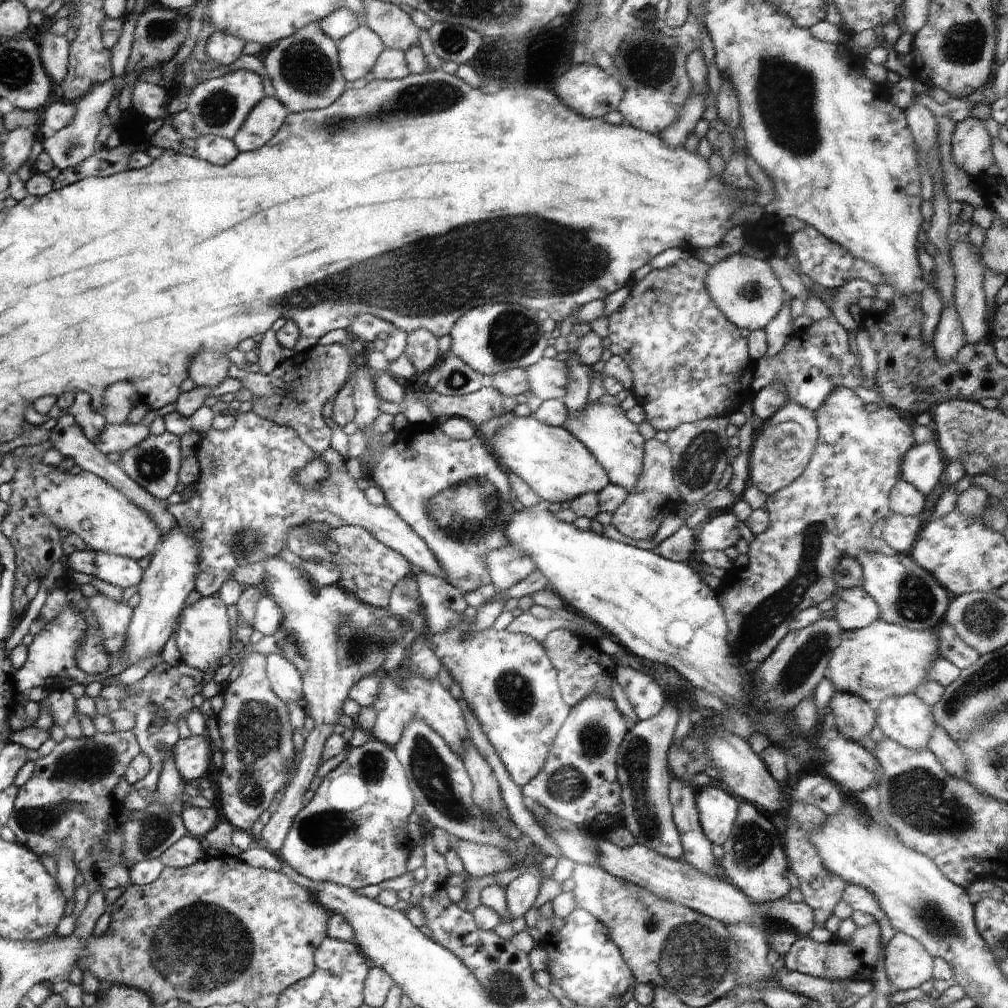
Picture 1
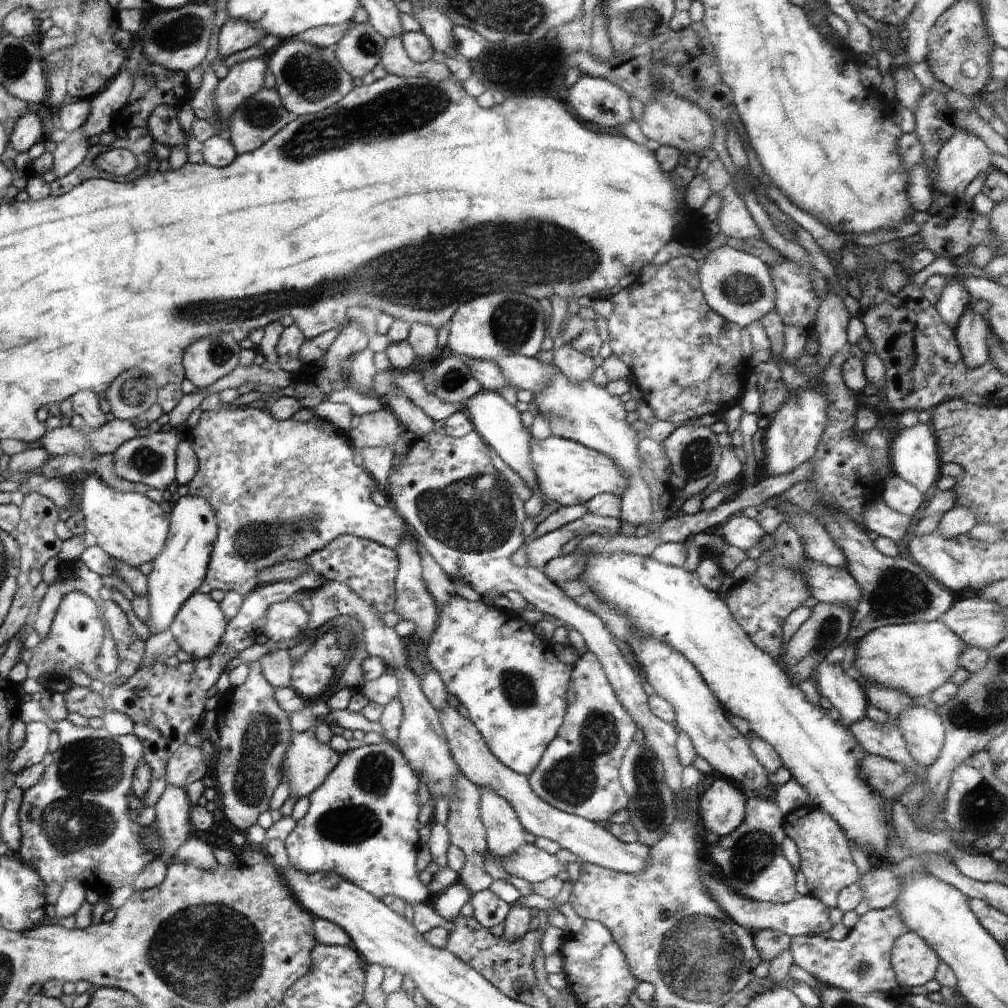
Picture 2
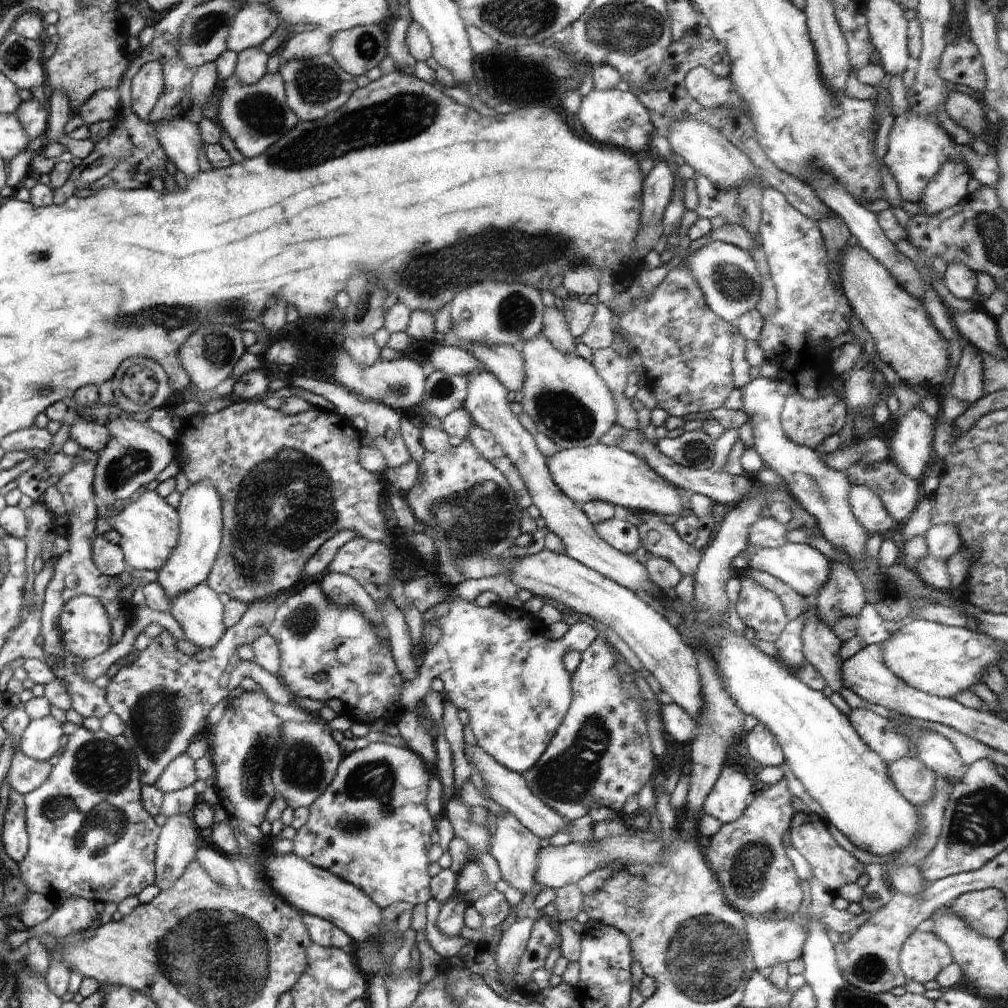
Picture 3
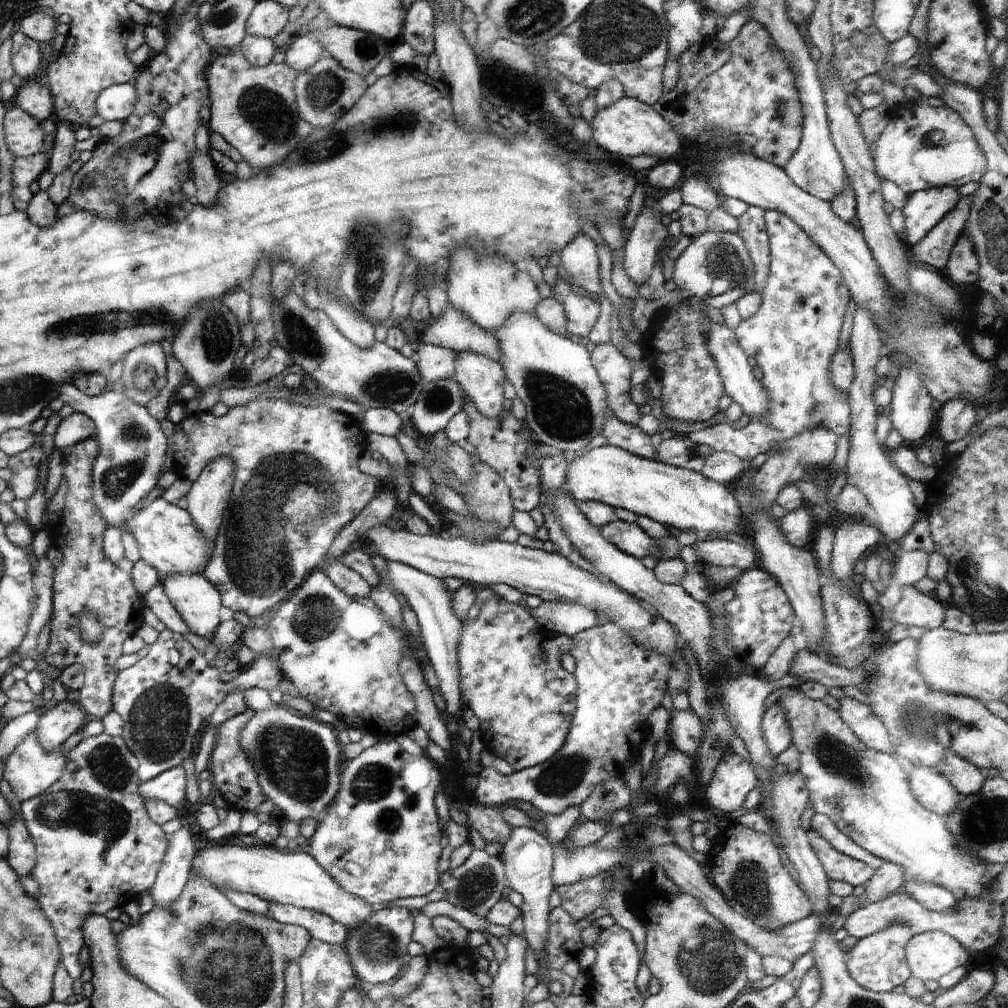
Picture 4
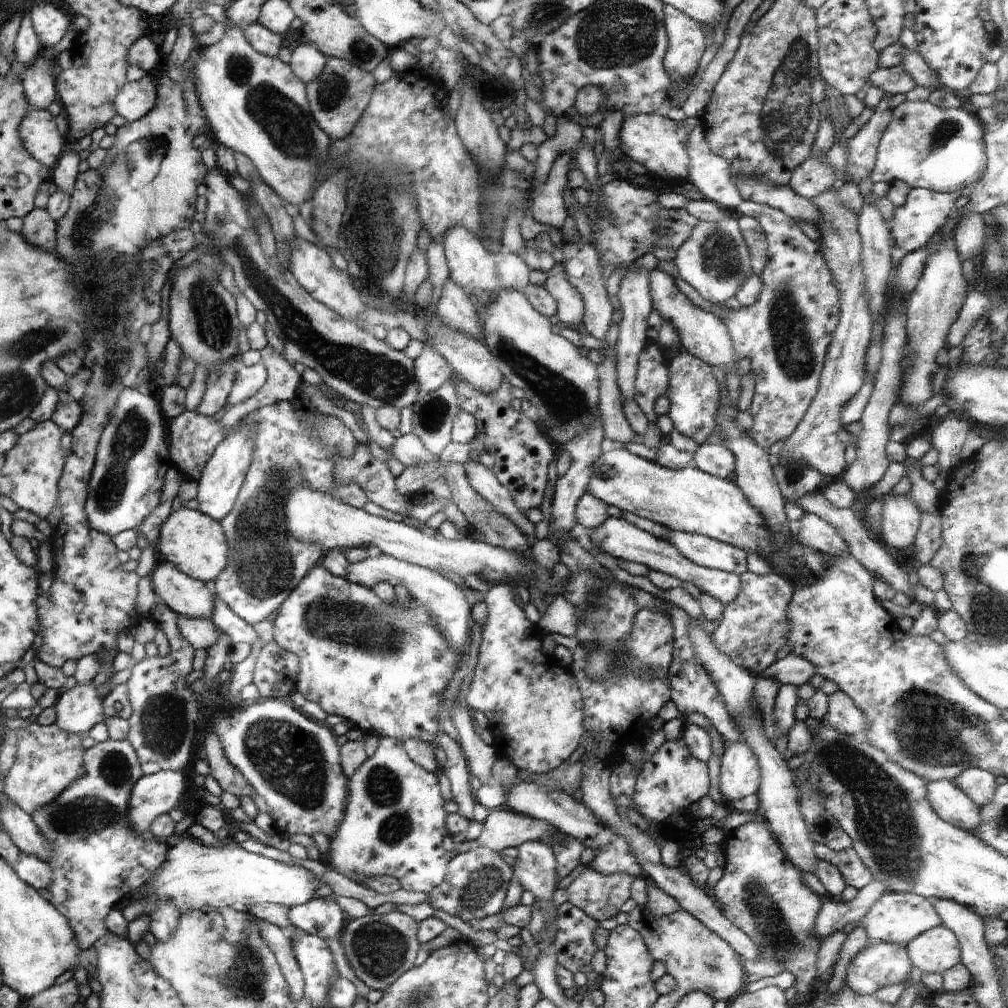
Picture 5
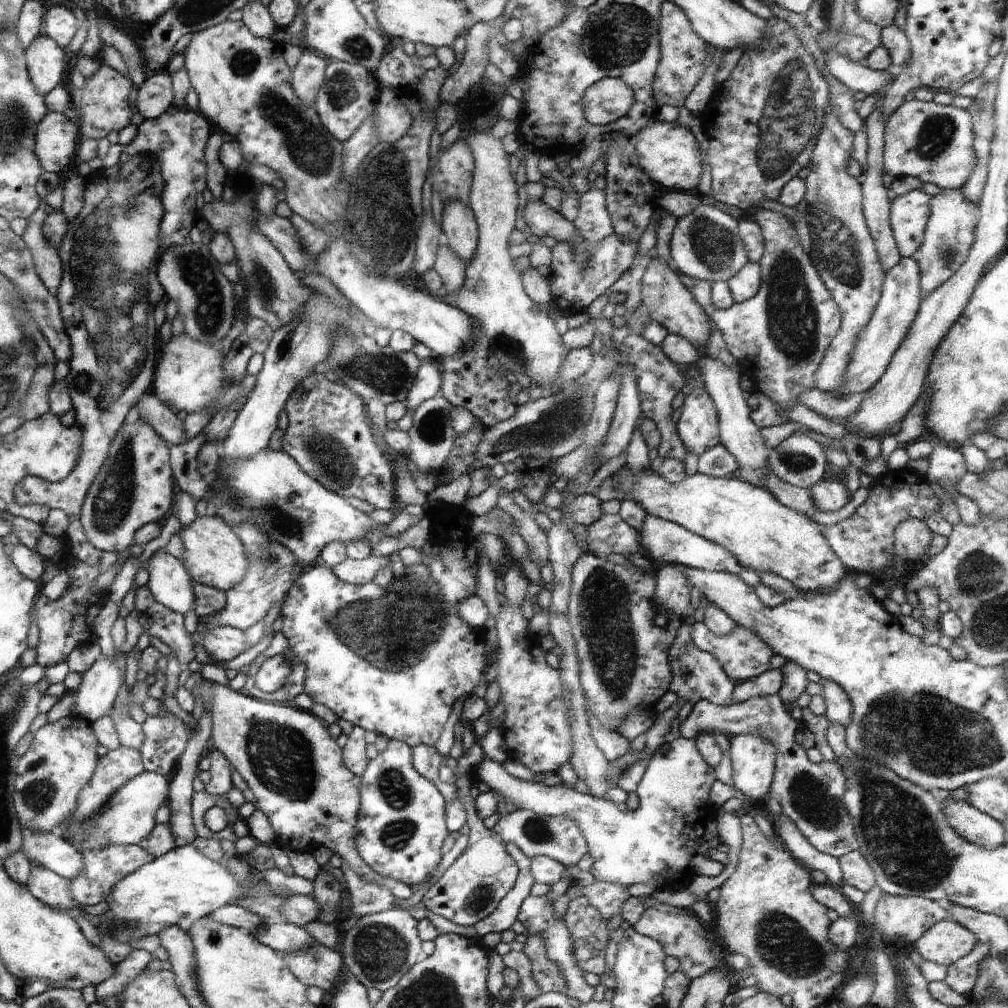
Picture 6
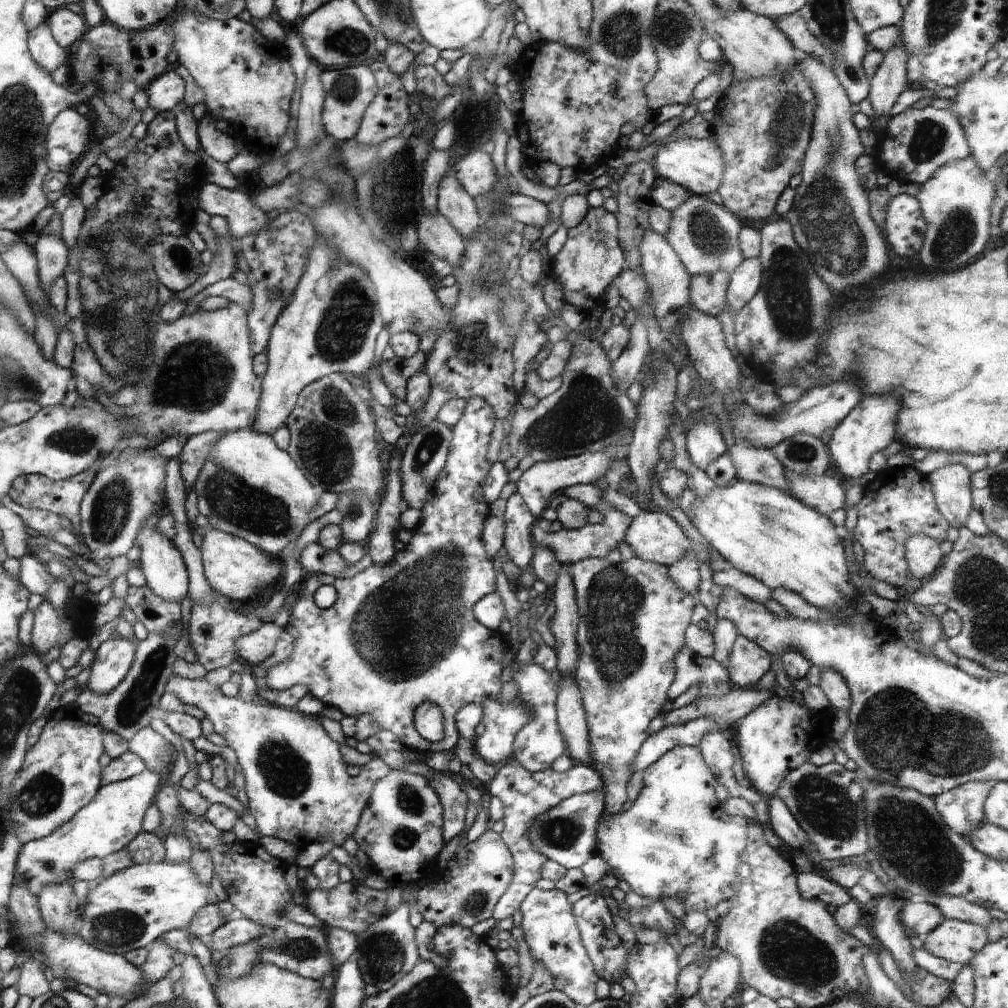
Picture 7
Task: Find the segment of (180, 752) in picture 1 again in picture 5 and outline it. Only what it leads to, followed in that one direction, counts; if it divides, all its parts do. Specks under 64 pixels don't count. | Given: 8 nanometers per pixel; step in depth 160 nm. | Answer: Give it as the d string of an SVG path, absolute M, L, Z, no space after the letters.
M158 771L144 775L130 794L129 821L139 835L152 836L150 825L158 817L170 812L184 790L185 778L181 771Z

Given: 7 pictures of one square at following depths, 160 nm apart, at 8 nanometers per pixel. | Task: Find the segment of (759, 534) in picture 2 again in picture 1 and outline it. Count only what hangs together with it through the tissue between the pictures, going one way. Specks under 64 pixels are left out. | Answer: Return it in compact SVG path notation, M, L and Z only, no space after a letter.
M718 511L697 529L696 544L701 552L707 550L724 551L736 546L740 538L739 518L730 511Z

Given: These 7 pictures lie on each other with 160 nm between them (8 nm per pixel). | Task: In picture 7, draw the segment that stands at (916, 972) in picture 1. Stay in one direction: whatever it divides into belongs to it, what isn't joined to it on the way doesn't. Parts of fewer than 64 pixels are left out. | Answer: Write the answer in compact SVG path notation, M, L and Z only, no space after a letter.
M944 919L923 940L928 952L963 965L970 963L988 942L985 928L958 919Z

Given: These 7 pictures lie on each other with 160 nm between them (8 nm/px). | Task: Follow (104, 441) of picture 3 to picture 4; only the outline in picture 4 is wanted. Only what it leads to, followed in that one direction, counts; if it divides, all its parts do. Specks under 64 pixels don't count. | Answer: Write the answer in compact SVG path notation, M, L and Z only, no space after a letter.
M73 411L72 414L61 420L54 435L54 444L61 450L65 450L82 439L95 438L95 434L92 419L83 412Z

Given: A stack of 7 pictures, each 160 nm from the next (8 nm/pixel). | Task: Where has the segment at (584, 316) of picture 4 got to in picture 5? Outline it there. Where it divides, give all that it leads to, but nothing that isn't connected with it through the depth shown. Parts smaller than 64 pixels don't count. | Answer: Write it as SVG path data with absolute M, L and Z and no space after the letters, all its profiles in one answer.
M555 263L547 274L543 287L557 300L558 320L570 326L581 324L585 311L584 299L580 291L569 283L563 263Z

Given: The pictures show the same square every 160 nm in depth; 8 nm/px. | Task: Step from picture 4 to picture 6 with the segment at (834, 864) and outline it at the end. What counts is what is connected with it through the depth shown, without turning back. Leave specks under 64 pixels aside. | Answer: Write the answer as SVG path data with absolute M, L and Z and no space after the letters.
M860 851L843 854L838 860L843 874L843 883L850 884L865 893L875 885L874 871Z

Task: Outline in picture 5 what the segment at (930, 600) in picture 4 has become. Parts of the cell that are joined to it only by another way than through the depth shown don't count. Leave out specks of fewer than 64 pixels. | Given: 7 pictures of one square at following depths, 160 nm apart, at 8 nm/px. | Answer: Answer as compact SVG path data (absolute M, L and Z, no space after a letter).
M820 491L810 492L805 494L802 498L799 498L797 502L798 506L802 507L805 513L812 513L819 516L822 520L825 520L828 524L831 524L836 532L849 544L851 554L853 557L867 570L876 572L882 579L896 592L903 592L908 595L910 590L910 584L908 582L908 576L902 569L896 564L895 560L891 557L889 552L886 552L885 545L882 541L873 539L869 530L863 525L863 522L857 517L857 514L853 511L853 508L839 509L830 504L825 496Z

